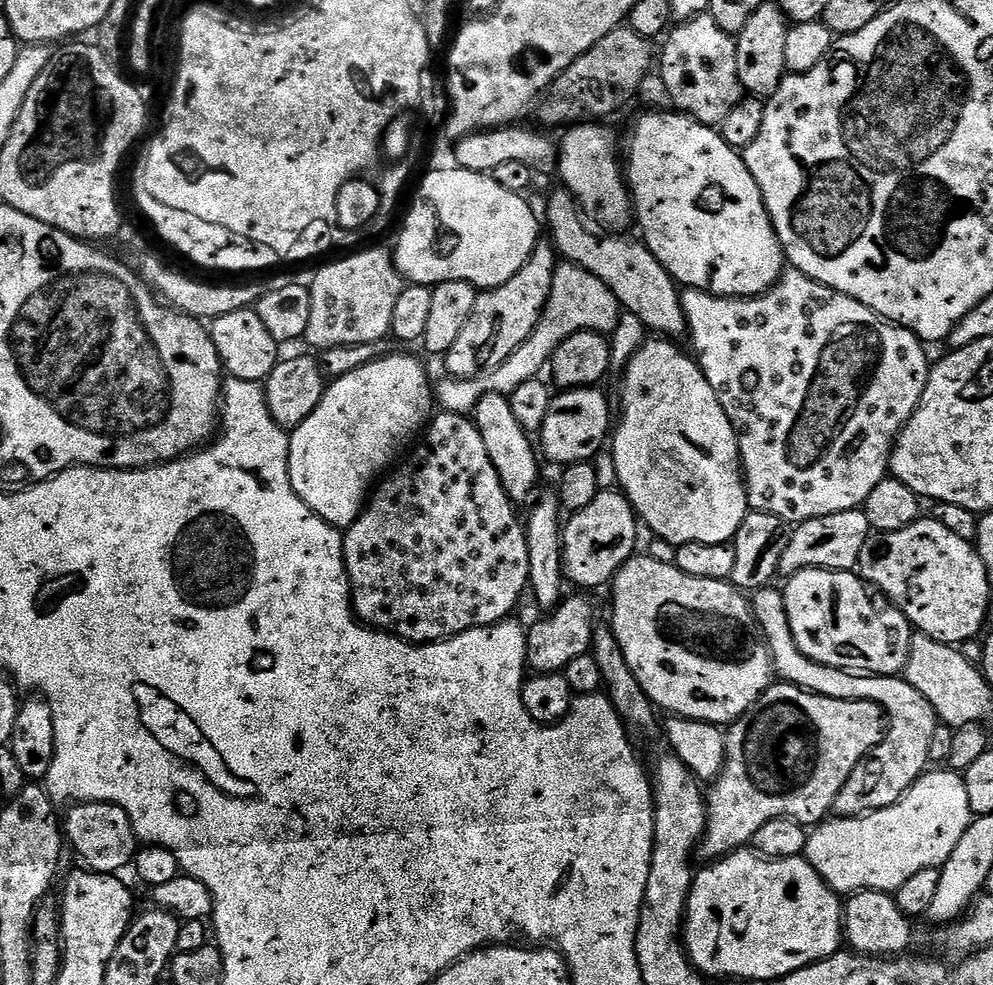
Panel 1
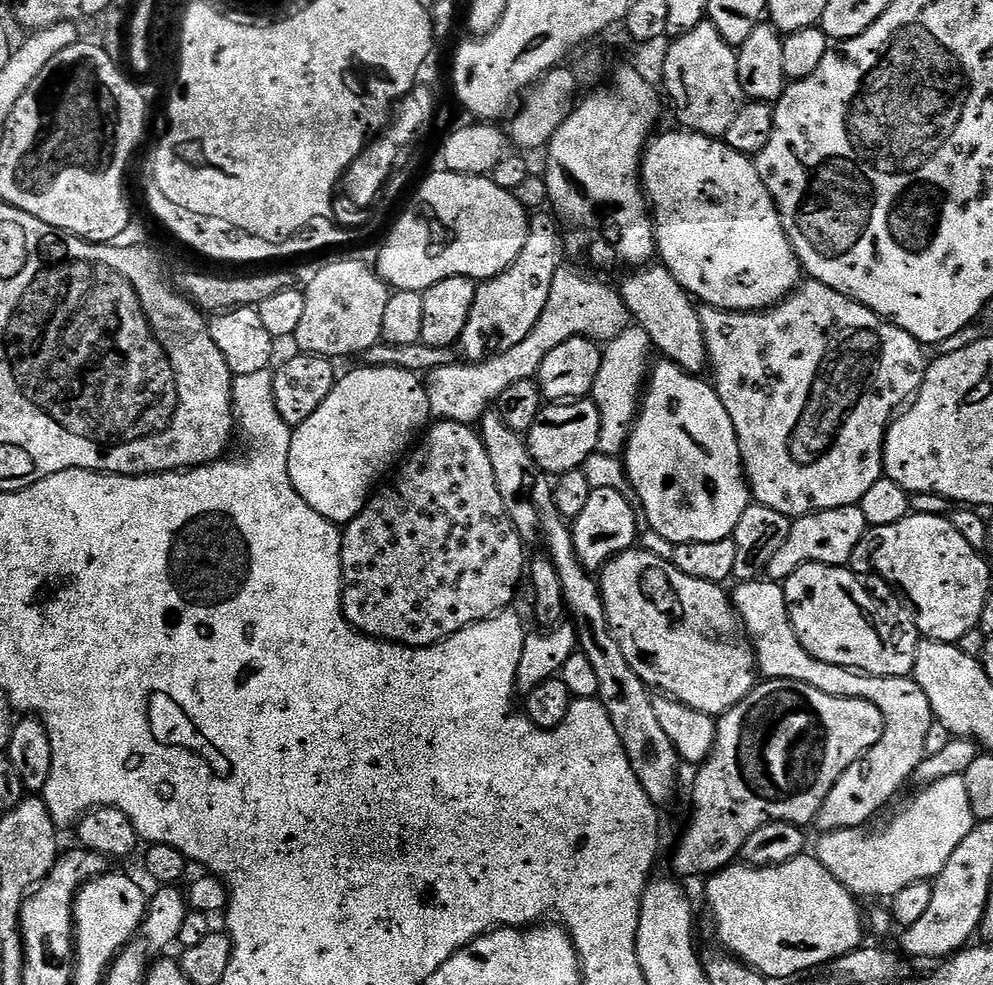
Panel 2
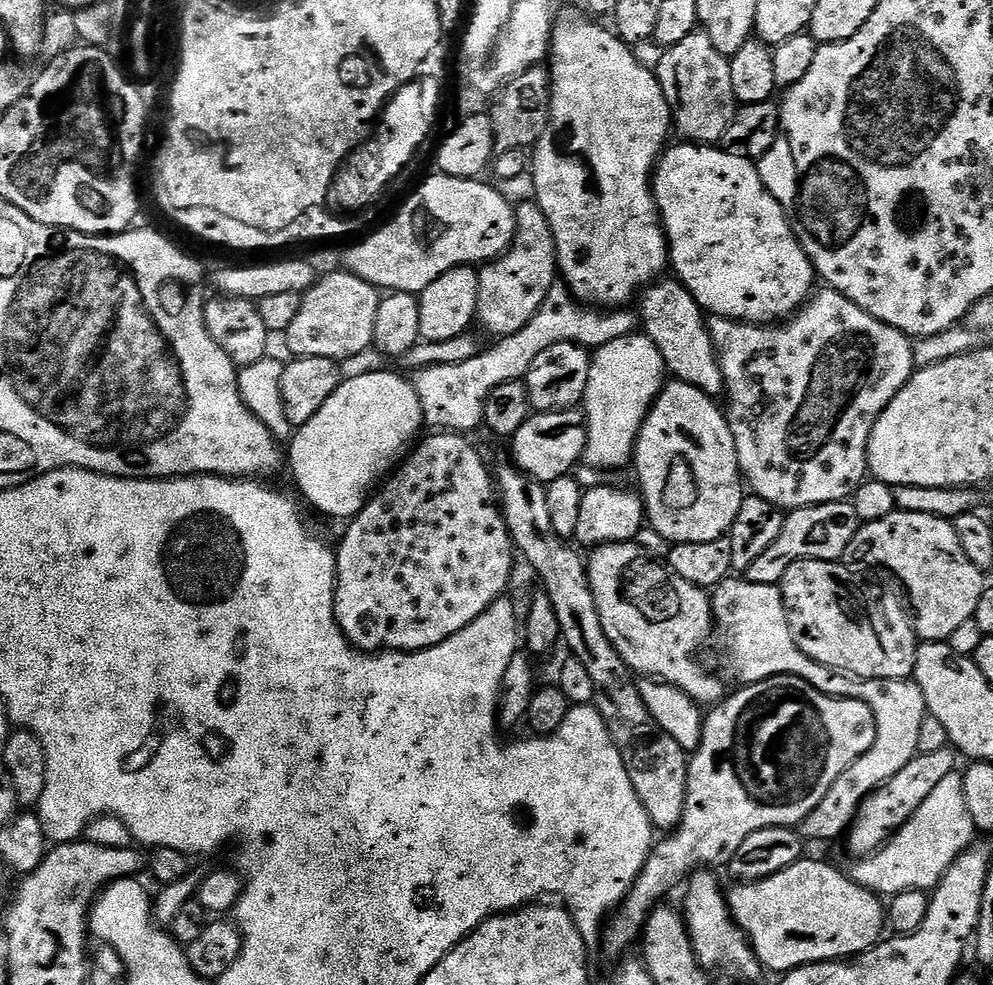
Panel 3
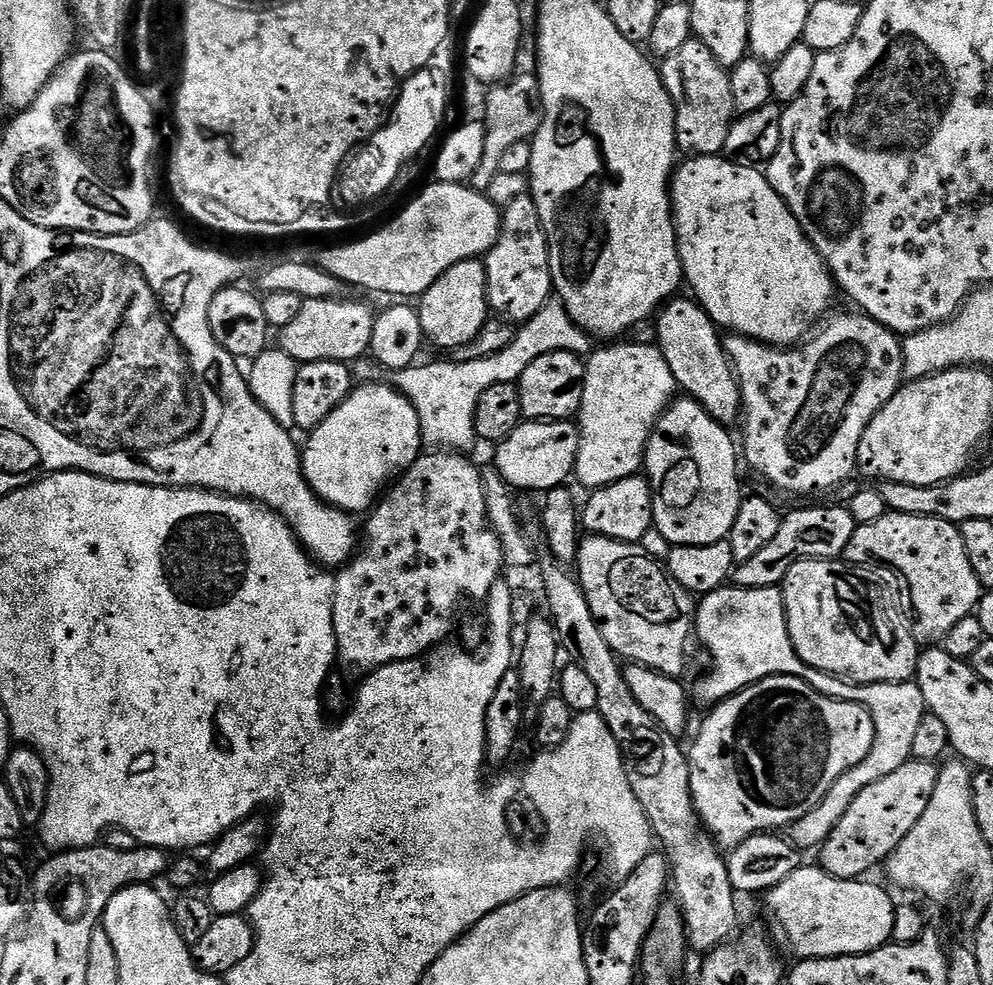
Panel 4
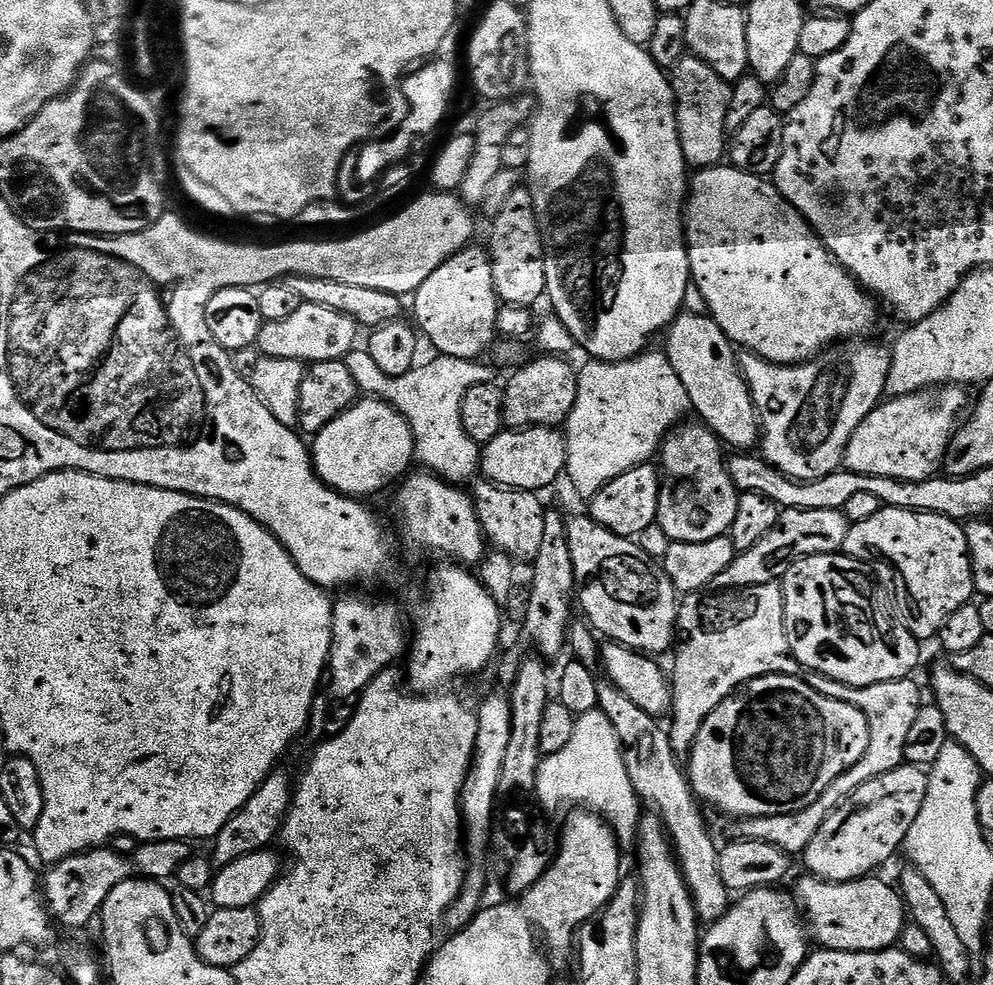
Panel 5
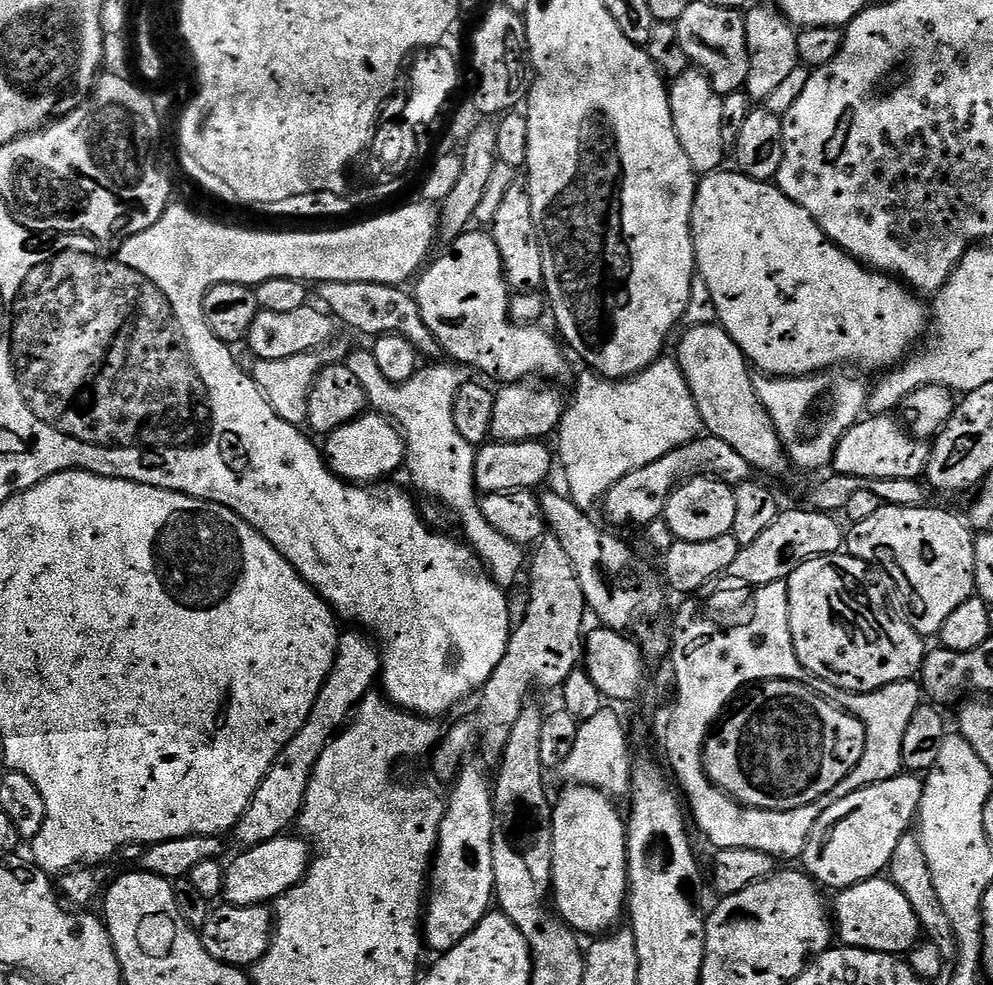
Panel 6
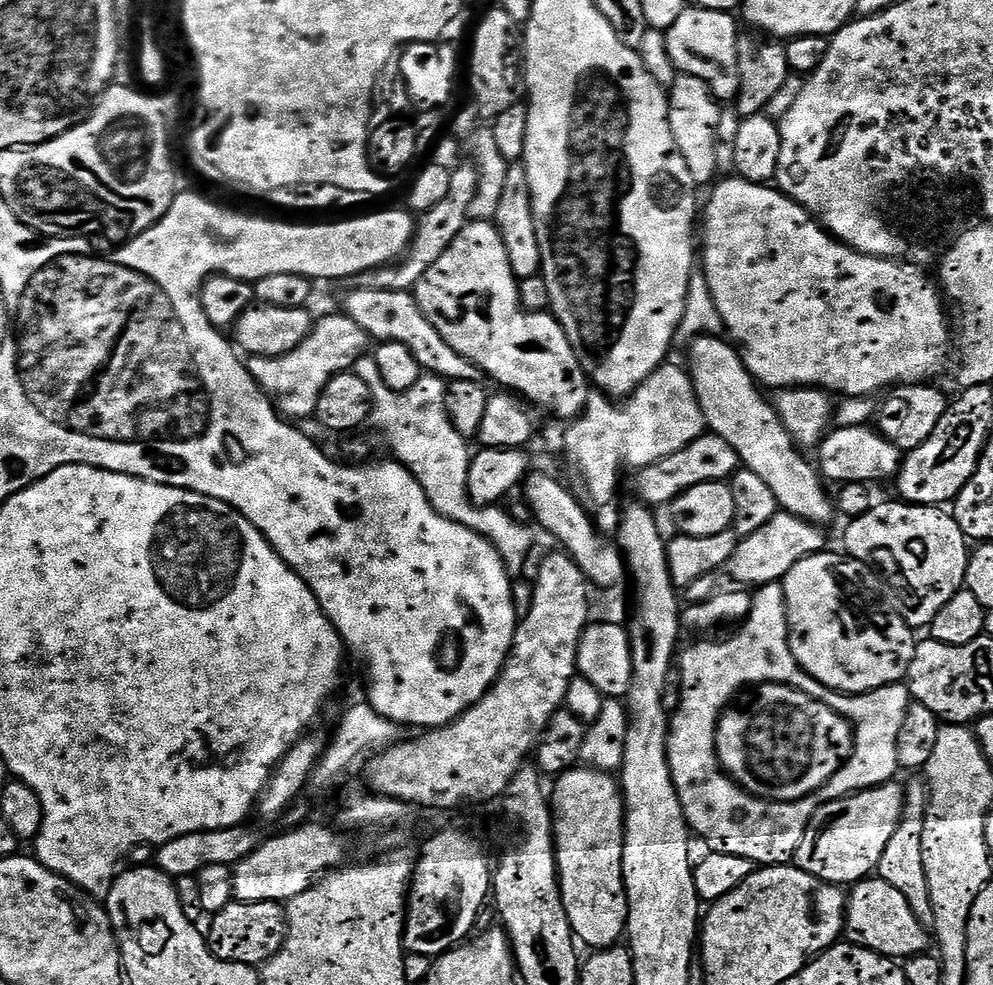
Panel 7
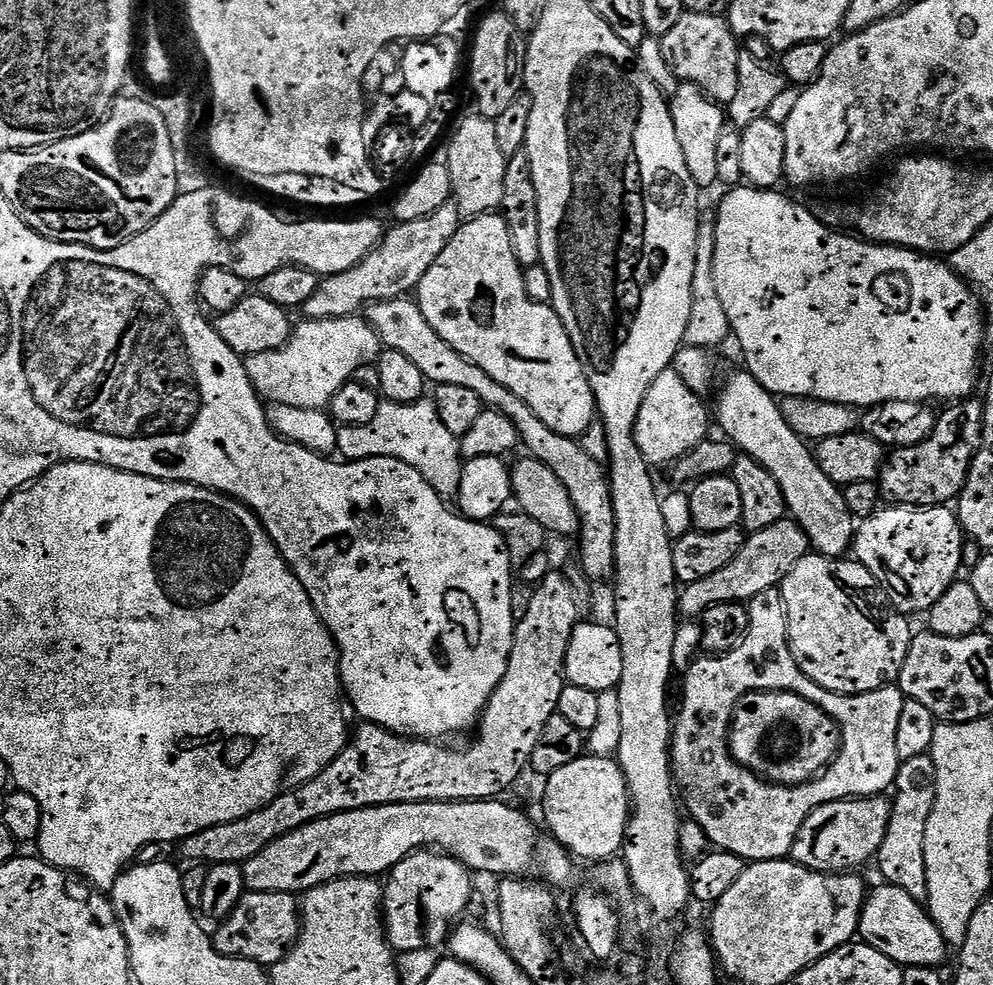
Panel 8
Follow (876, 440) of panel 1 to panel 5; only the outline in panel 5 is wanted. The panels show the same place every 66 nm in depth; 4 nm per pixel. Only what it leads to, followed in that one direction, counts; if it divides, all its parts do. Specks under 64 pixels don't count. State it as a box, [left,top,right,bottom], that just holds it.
[739,338,892,482]

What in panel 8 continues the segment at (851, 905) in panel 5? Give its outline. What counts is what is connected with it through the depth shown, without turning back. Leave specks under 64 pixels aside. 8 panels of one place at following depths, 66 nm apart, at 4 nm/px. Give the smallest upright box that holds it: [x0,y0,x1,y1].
[859,883,946,968]

